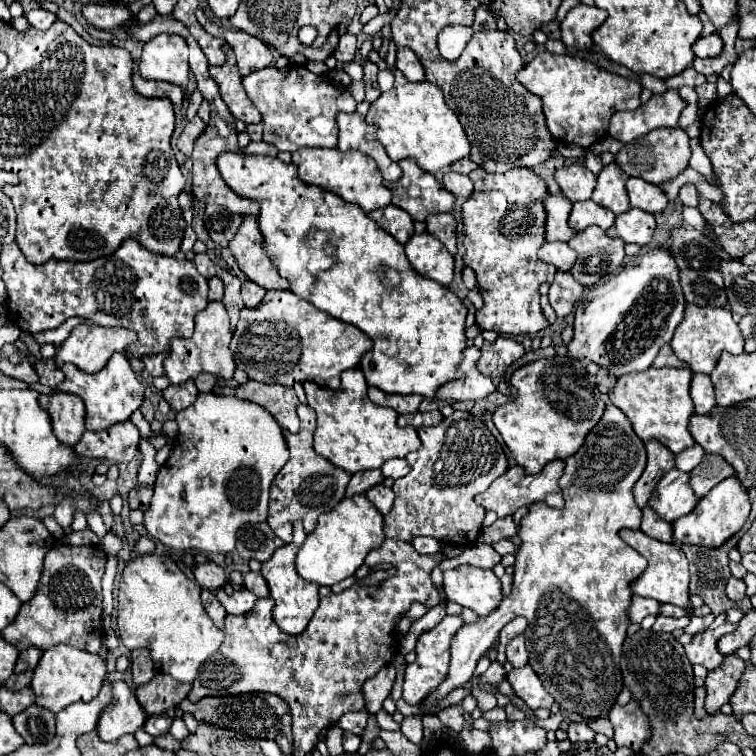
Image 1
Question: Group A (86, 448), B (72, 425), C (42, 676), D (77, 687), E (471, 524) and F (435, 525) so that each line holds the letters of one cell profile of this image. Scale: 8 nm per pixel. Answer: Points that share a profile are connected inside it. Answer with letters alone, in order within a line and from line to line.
A
B
C D
E F

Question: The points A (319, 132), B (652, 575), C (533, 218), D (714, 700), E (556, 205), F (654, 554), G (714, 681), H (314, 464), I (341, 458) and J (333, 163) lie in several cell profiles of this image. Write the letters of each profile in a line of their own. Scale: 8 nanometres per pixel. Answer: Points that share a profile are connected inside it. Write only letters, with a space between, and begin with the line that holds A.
A
B F
C
D G
E
H
I
J

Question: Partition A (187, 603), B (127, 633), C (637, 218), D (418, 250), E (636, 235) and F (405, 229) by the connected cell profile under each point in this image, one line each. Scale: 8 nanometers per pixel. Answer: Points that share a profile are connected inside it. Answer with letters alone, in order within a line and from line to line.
A B
C E
D
F

